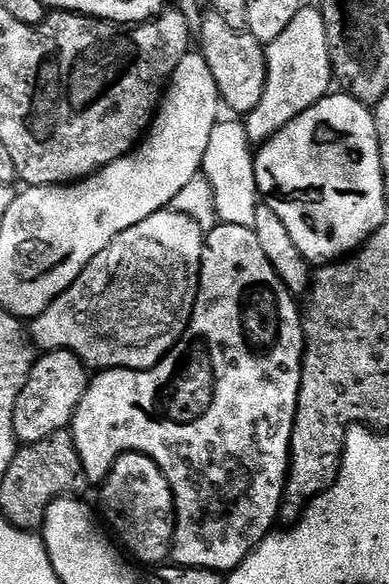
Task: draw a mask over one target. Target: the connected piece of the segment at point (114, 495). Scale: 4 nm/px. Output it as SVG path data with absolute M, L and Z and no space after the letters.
M121 454L114 461L110 475L101 483L100 490L101 517L104 522L106 517L105 525L113 531L116 538L118 533L117 541L124 547L125 553L131 559L139 558L142 562L165 563L172 554L176 519L174 493L162 469L147 454Z

